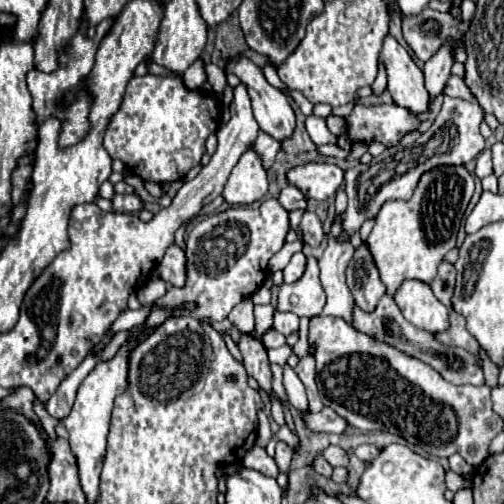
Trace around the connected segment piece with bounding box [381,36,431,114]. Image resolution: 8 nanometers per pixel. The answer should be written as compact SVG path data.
M391 36L385 38L381 48L381 60L385 62L391 92L397 106L407 108L413 114L425 114L431 110L431 98L425 88L423 72L415 66L407 50Z

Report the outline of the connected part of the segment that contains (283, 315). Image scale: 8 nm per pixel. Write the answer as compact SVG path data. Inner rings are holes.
M277 312L275 314L275 324L273 328L281 332L283 336L289 336L293 332L299 332L299 318L293 316L291 312Z

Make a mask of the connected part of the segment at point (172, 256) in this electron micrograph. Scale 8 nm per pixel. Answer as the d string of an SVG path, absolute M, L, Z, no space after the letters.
M171 244L157 268L159 278L173 286L185 286L185 254L177 244Z

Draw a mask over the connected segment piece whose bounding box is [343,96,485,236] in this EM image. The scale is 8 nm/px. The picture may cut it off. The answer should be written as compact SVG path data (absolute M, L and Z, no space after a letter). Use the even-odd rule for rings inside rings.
M445 96L443 108L437 114L433 126L427 132L423 132L411 146L405 146L405 148L403 146L391 146L383 154L375 156L371 160L371 164L357 164L357 166L349 168L345 172L345 192L349 196L349 208L347 208L345 220L343 220L345 236L351 236L355 230L359 230L361 224L367 218L373 218L387 200L397 200L397 198L407 200L413 194L413 188L417 186L417 180L419 180L421 172L427 172L429 168L435 168L437 164L467 164L469 160L479 156L485 148L485 138L479 132L479 124L483 122L483 116L485 116L485 112L483 112L483 108L479 106L477 100L463 100L463 98Z

